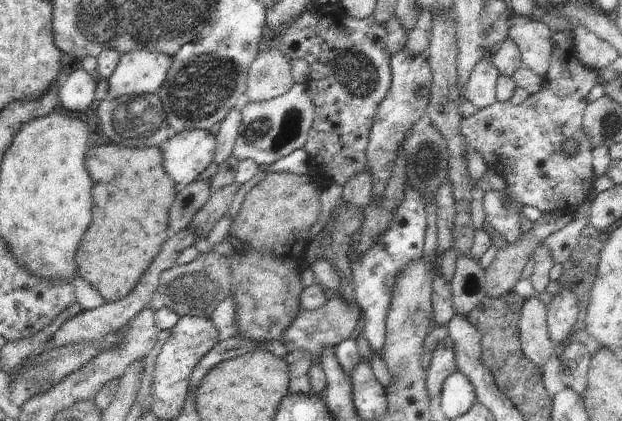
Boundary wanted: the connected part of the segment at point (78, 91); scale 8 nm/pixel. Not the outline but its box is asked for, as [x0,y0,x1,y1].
[58,68,97,116]

